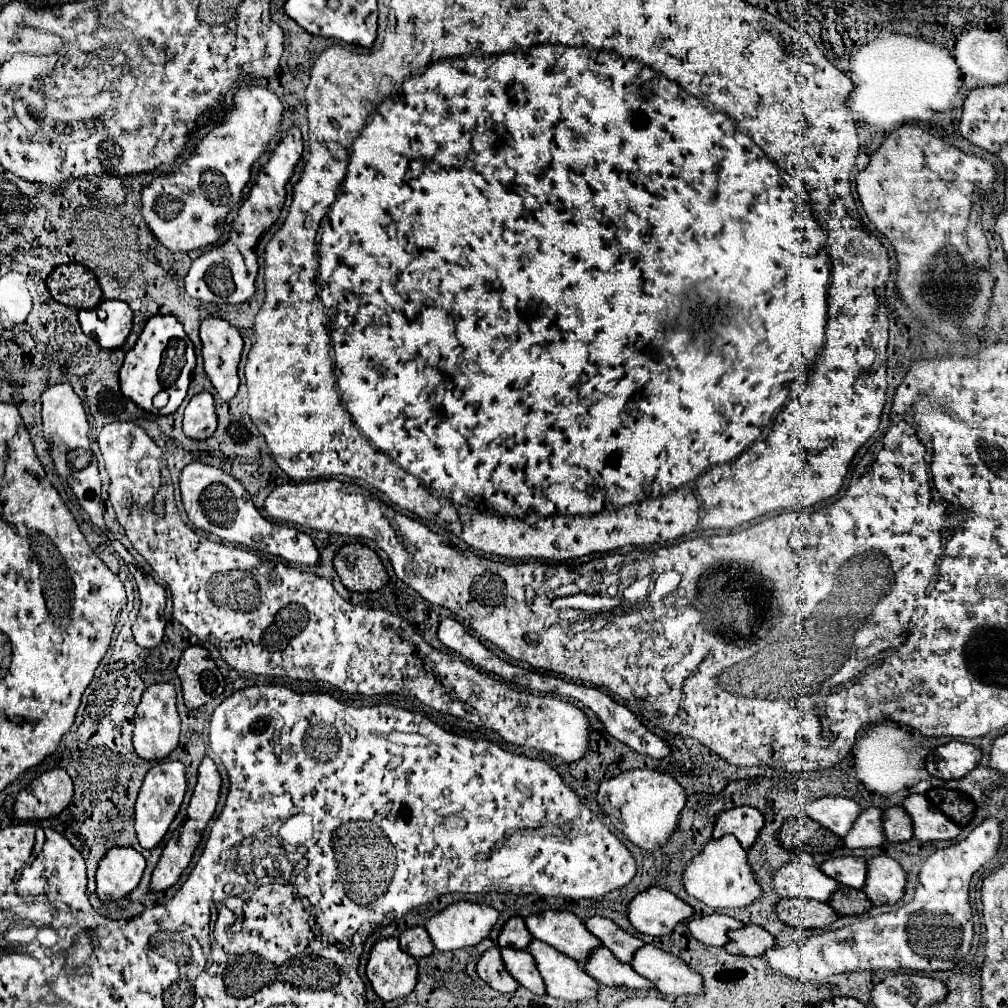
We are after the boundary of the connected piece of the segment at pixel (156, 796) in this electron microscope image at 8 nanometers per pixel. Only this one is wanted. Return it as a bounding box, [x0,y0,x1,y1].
[134,762,186,848]

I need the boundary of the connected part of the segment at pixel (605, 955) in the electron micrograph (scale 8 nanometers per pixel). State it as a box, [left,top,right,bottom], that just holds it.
[584,948,654,990]

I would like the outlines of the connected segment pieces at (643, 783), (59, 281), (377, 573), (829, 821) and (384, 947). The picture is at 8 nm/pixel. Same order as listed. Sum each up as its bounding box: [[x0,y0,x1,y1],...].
[[598,770,686,850],[46,262,102,310],[334,544,388,592],[806,796,860,836],[366,938,418,1000]]

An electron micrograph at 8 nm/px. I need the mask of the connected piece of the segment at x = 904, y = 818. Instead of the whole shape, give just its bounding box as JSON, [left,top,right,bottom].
[884,806,912,842]

